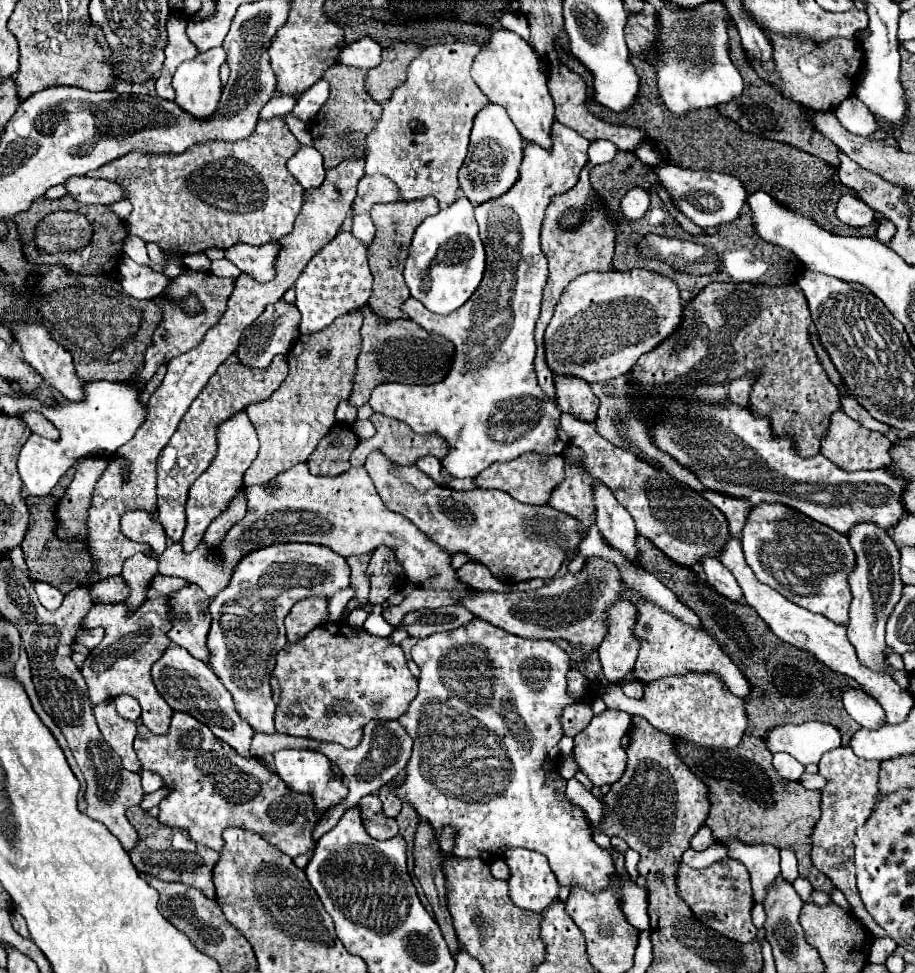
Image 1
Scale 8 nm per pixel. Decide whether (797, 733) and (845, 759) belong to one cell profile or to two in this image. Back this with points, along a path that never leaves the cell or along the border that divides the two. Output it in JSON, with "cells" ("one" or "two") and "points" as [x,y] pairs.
{"cells":"two","points":[[818,764],[818,762],[820,762],[820,758],[822,758],[824,754],[827,754],[828,752],[831,752],[832,750],[839,748],[841,745]]}

